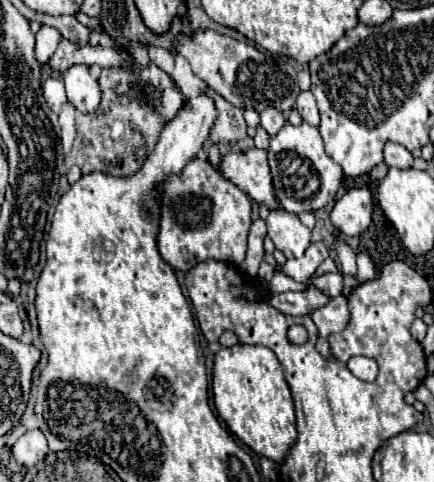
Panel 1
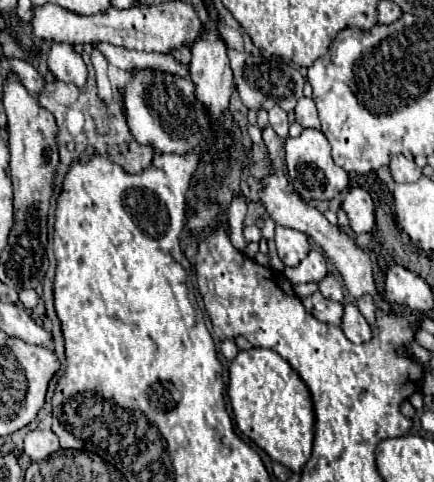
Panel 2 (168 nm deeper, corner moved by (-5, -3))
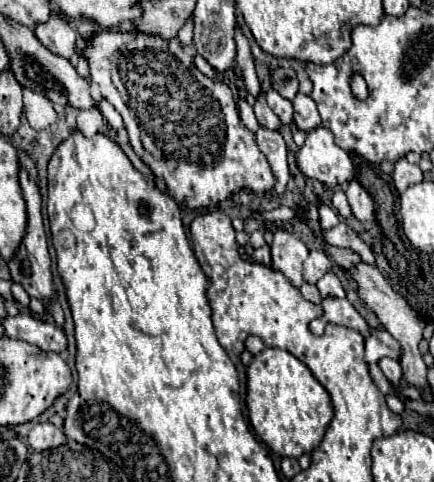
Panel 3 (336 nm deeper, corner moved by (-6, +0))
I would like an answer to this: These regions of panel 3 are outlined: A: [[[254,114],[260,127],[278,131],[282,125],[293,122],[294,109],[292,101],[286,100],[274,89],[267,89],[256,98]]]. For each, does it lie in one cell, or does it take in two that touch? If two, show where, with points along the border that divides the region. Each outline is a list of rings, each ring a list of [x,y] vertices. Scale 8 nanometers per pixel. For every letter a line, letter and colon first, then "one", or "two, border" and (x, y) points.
A: two, border (264, 92), (266, 103), (282, 124)

